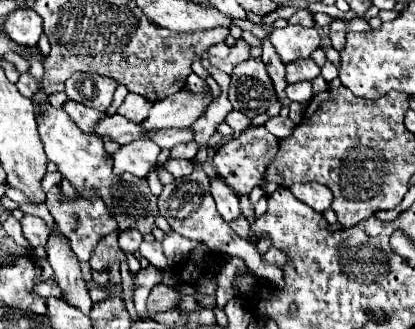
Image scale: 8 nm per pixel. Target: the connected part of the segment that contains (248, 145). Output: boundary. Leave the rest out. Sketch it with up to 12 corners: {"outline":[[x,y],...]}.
{"outline":[[264,127],[246,129],[224,143],[218,175],[246,195],[262,183],[278,151]]}

